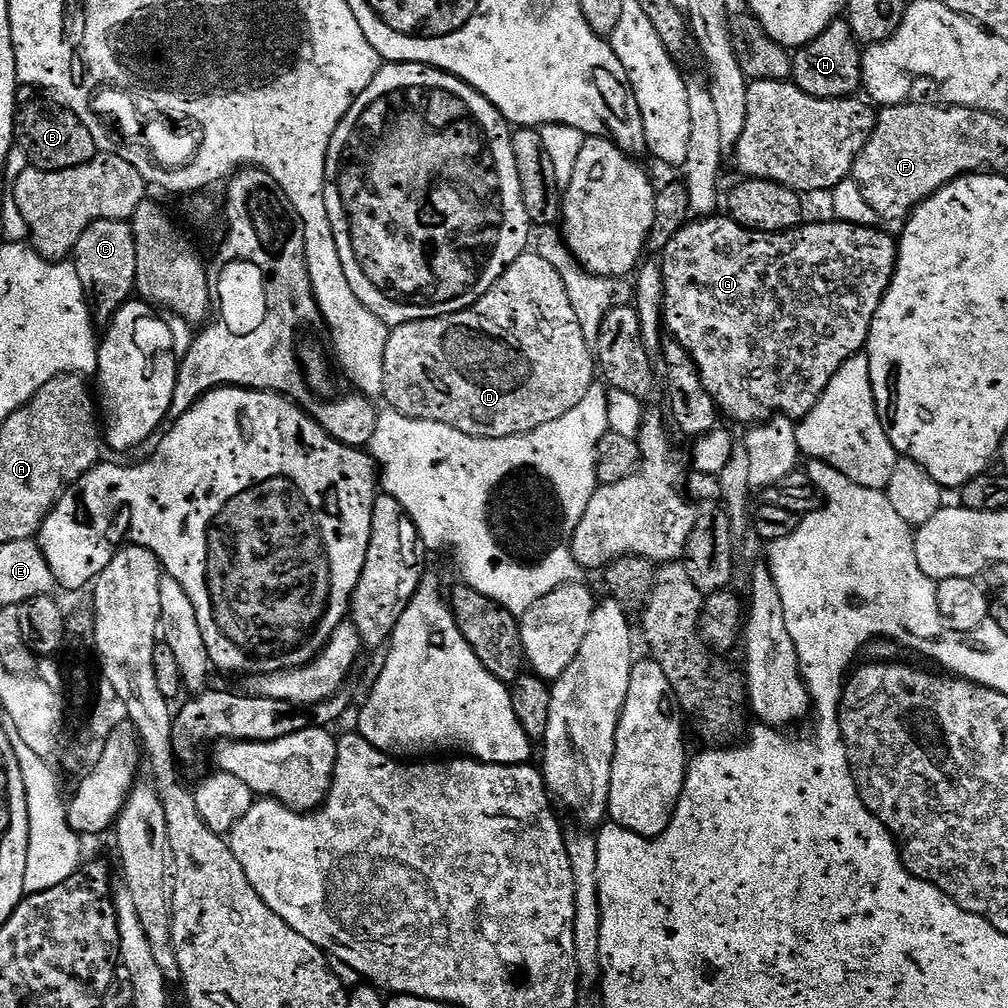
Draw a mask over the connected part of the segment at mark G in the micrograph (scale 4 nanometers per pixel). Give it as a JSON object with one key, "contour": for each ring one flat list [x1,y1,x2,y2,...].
{"contour":[[713,214,707,218,696,218,684,224,674,238,664,248,662,267,664,269,664,310,663,323,670,331,671,339,677,340,698,366,698,374,702,378,702,386,710,390,717,409,724,412,732,420,743,426,751,426,763,422,773,414,788,416,794,422,804,419,810,410,822,398,826,386,830,386,830,378,852,356,859,356,865,351,868,342,868,330,876,317,878,306,890,286,896,273,896,250,898,240,888,232,879,232,879,227,831,222,832,224,801,223,798,228,788,232,752,232,734,222,727,214]]}

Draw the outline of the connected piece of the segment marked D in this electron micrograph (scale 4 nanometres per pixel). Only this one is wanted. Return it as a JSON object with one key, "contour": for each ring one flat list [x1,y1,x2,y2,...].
{"contour":[[525,250,506,269,502,278,498,278,498,282,494,282,494,286,490,286,490,290,486,290,486,294,482,298,478,298,478,302,474,302,474,306,438,318,426,318,418,322,395,325,388,333,382,374,384,375,383,399,386,401,387,407,406,414,410,418,427,420,429,424,442,422,446,426,454,426,454,430,462,430,462,434,489,440,490,438,526,435,527,432,534,431,564,414,570,414,570,410,574,410,578,406,578,402,582,402,582,398,586,398,586,394,591,390,598,376,598,365,594,348,588,345,582,336,582,329,570,304,570,298,566,294,566,286,562,282,561,275,545,259,540,258,535,250]]}

